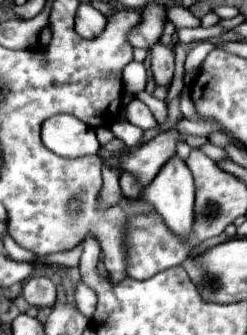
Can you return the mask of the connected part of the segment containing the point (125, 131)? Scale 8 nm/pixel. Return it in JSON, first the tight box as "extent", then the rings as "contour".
{"extent":[110,121,142,147],"contour":[[[118,121],[118,123],[114,123],[110,129],[112,129],[112,133],[114,133],[118,139],[122,139],[128,147],[136,147],[136,145],[140,143],[142,129],[136,127],[136,125],[132,125],[132,123],[128,123],[128,121]]]}

